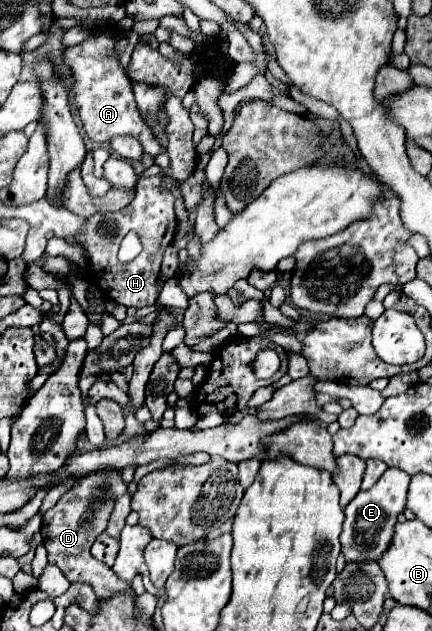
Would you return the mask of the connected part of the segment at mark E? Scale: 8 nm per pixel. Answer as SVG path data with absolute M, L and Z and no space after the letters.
M387 469L381 479L367 491L359 491L355 499L345 507L345 523L341 531L341 553L347 563L367 563L379 561L383 553L389 549L395 523L399 513L405 511L407 487L411 477L401 469Z

